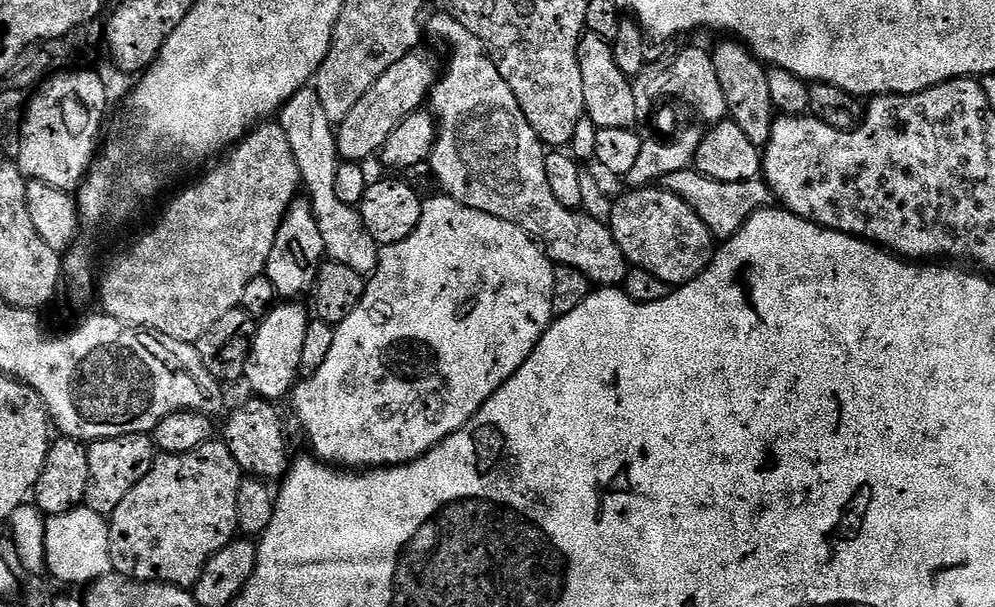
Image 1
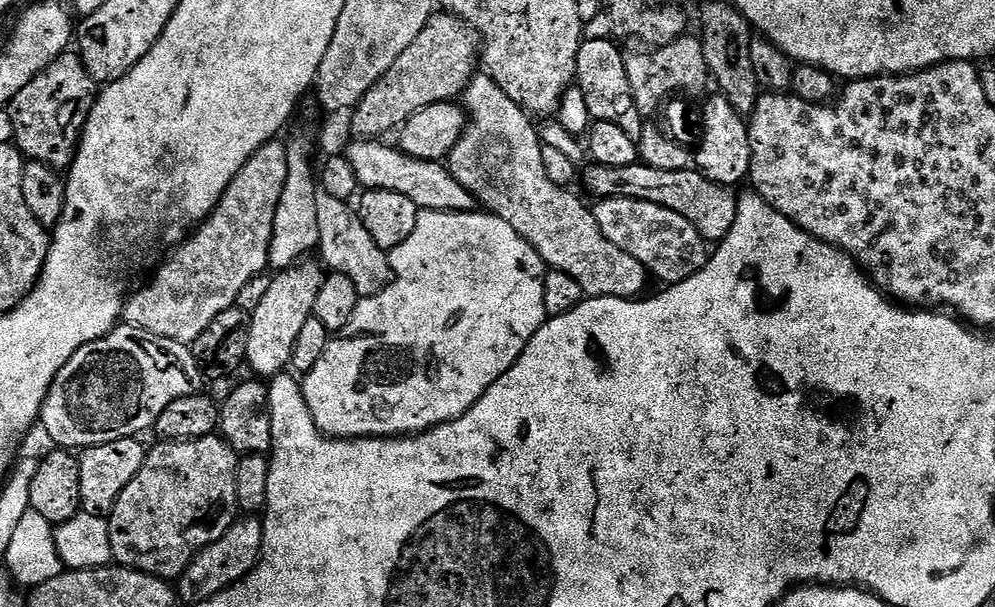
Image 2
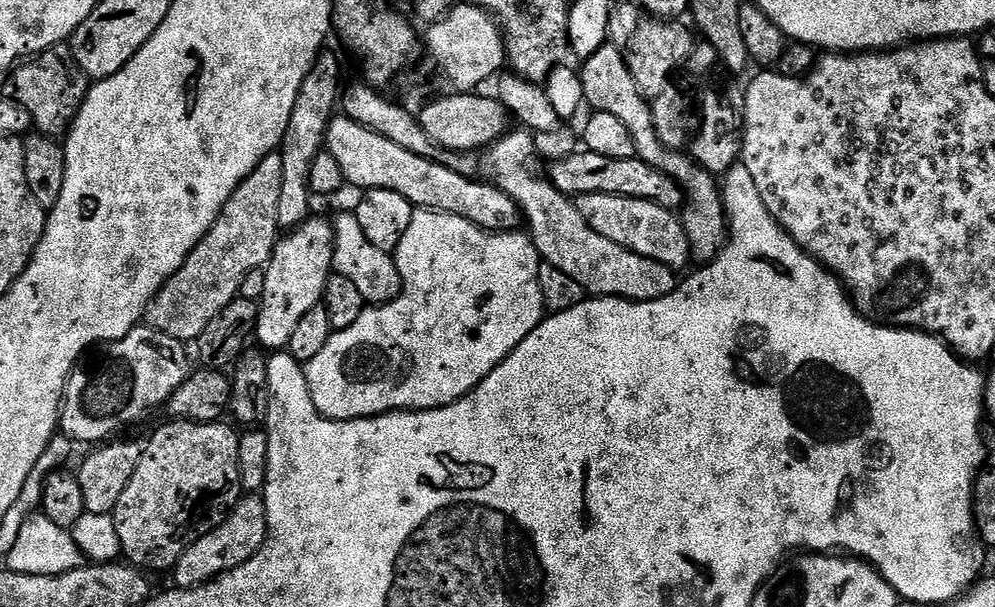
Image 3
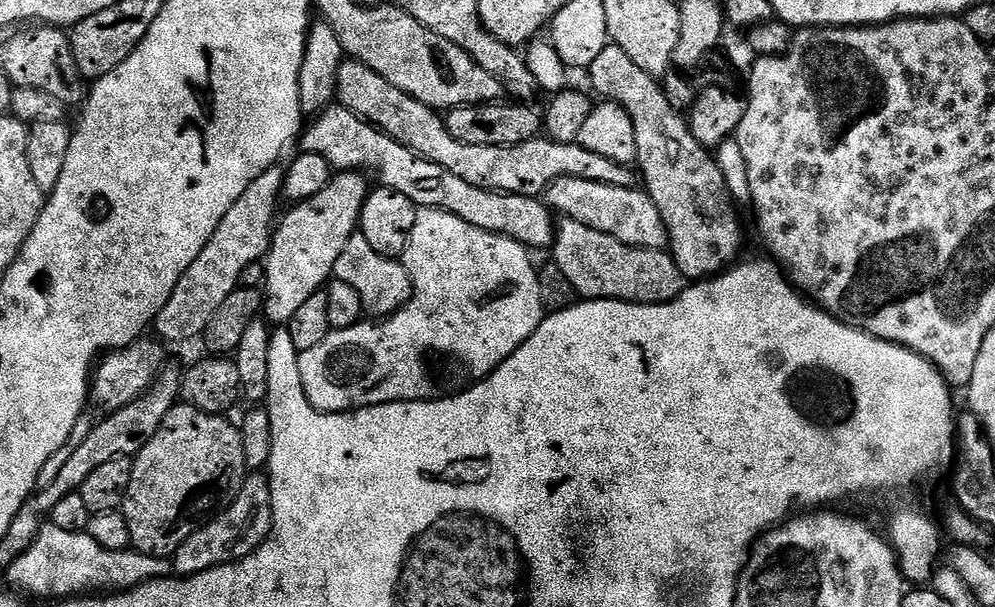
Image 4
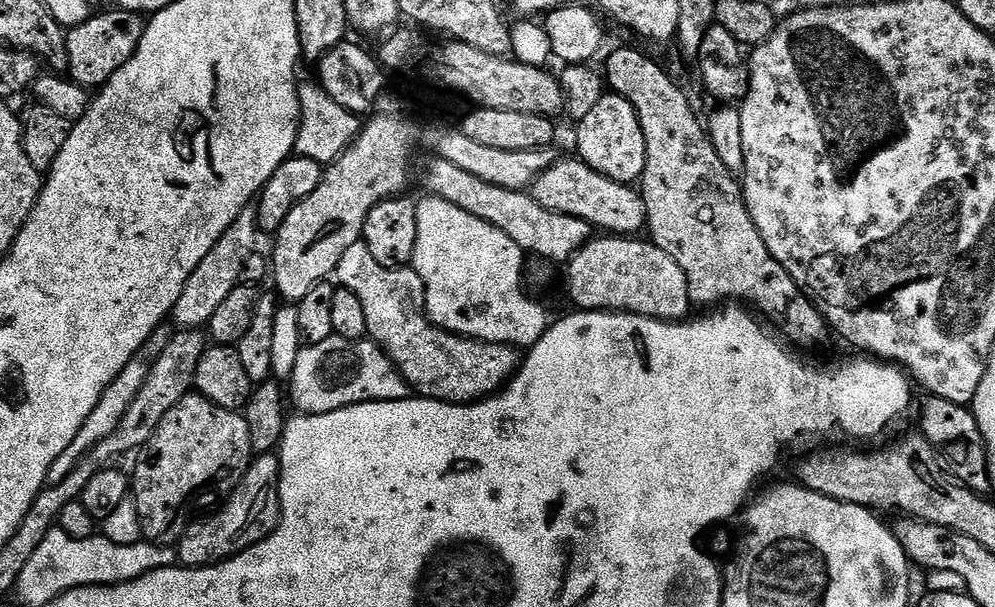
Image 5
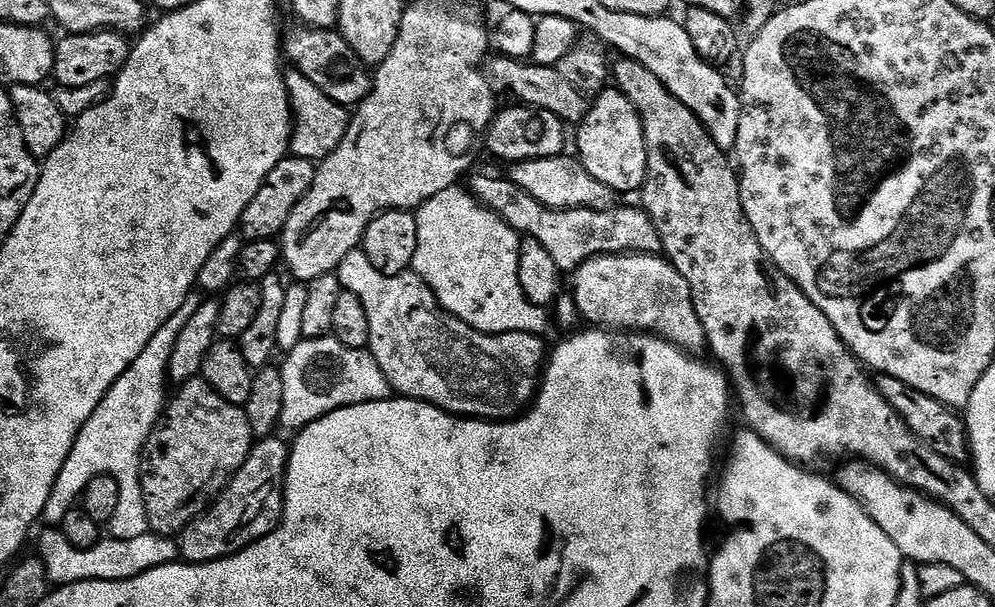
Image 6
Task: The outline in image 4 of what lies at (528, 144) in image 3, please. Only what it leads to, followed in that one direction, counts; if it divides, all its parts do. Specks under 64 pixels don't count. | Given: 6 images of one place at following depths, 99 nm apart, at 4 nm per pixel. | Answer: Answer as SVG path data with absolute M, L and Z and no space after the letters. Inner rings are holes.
M564 218L559 221L554 241L555 252L554 263L562 270L562 274L566 274L566 278L570 278L577 297L584 300L624 300L628 304L665 304L678 298L686 287L686 277L676 265L676 259L672 257L671 251L659 248L635 248L577 220Z

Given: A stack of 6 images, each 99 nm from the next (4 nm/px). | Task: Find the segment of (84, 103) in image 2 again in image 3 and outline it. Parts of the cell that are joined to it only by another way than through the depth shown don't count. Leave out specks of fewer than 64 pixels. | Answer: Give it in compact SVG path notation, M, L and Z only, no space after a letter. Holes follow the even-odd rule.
M59 51L41 52L39 56L21 63L10 77L11 87L16 87L14 99L18 101L32 115L32 123L43 135L53 138L60 138L65 135L66 130L71 129L72 121L80 113L80 108L88 95L90 87L89 77L84 75L84 71L77 64L75 56L65 54L59 56Z

